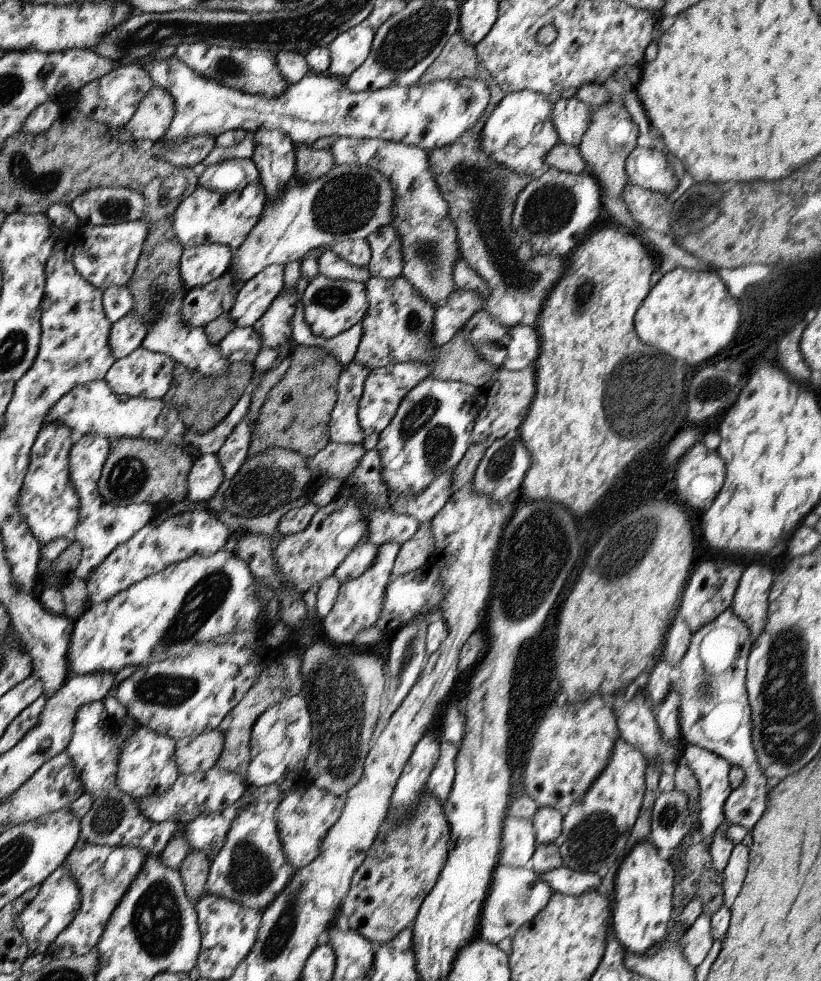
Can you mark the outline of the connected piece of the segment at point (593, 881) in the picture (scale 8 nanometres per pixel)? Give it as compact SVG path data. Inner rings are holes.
M563 865L556 870L540 874L540 880L544 880L548 886L552 886L552 890L555 892L566 896L580 896L582 892L599 890L601 887L601 879L597 873L574 872Z

